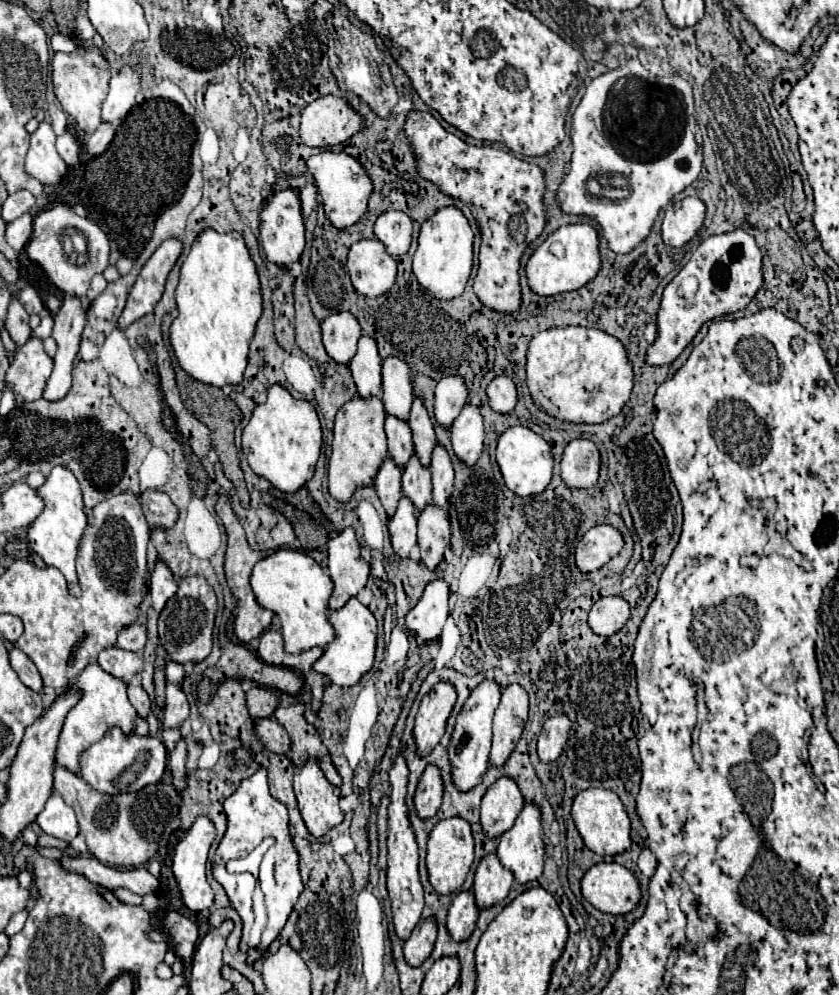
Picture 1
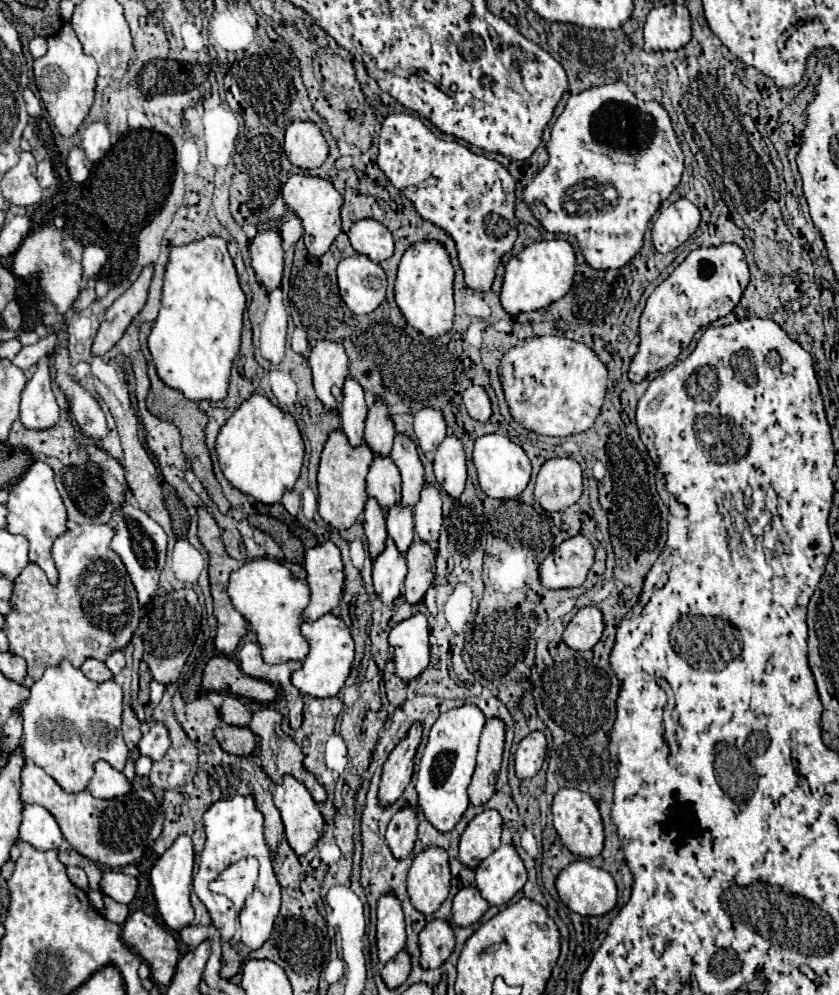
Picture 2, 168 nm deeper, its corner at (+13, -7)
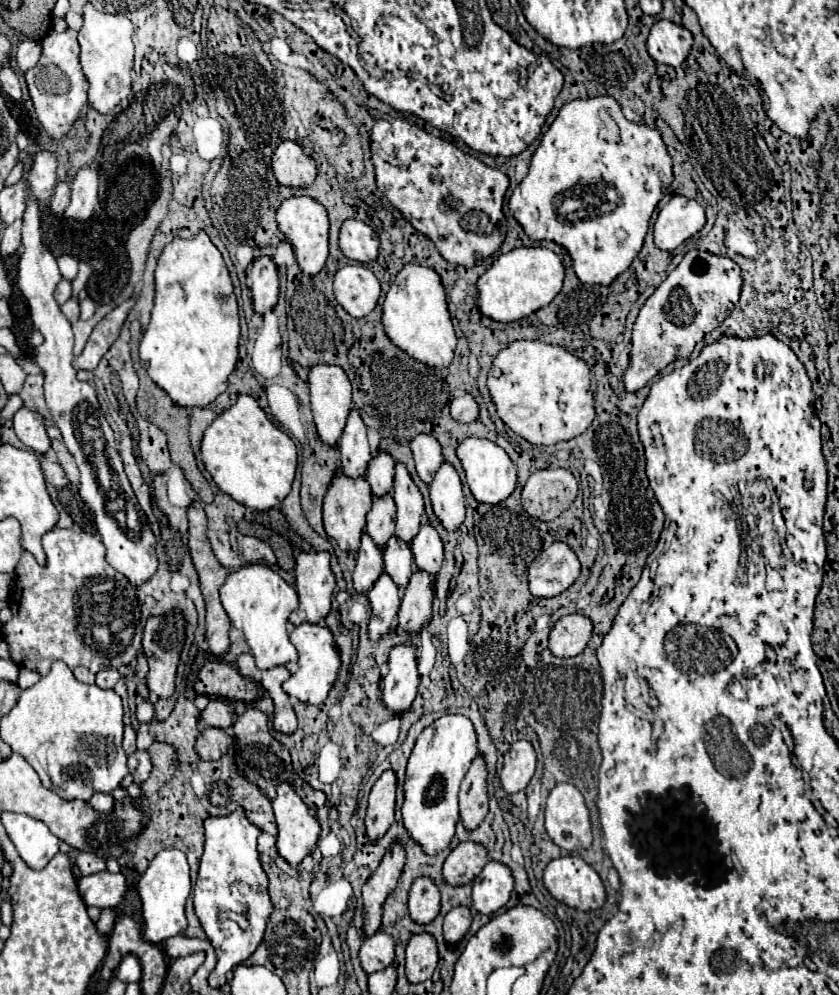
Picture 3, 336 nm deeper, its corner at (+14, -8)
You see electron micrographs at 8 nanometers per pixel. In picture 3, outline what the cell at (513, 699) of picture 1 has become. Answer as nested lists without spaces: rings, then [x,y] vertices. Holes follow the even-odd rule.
[[[478,753],[460,787],[460,819],[466,829],[476,829],[488,813],[488,771]]]

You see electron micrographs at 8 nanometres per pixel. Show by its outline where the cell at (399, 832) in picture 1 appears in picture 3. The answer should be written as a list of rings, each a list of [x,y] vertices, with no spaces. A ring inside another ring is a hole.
[[[378,929],[372,937],[366,937],[360,947],[360,961],[364,971],[370,975],[374,971],[386,969],[394,961],[394,951],[396,945],[388,933]]]

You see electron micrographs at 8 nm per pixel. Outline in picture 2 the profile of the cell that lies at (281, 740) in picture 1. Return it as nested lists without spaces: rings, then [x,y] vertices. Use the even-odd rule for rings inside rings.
[[[225,722],[215,728],[215,738],[221,744],[221,748],[229,754],[235,756],[249,756],[253,748],[257,746],[257,736],[249,732],[249,728],[237,728],[237,726],[227,726]]]

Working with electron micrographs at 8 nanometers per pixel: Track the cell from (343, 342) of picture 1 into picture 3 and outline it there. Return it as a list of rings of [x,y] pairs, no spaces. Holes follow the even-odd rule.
[[[314,365],[308,375],[308,385],[310,385],[310,397],[312,397],[312,415],[314,423],[318,429],[318,435],[324,443],[336,445],[344,425],[346,425],[346,415],[352,407],[352,385],[338,365]]]

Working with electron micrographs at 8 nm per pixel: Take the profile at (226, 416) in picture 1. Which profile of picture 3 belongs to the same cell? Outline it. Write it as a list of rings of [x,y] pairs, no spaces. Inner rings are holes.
[[[132,321],[130,323],[130,333],[132,333],[132,339],[130,339],[130,345],[132,345],[132,361],[134,361],[134,369],[140,377],[140,389],[138,389],[138,397],[136,397],[136,405],[138,405],[138,413],[148,419],[150,423],[158,425],[160,429],[164,429],[164,433],[168,435],[168,449],[170,449],[170,457],[176,465],[182,467],[186,479],[192,483],[194,491],[200,495],[202,503],[212,503],[212,489],[208,485],[208,481],[204,479],[204,475],[200,473],[198,465],[196,465],[196,457],[194,457],[194,451],[190,447],[190,437],[188,437],[188,431],[190,431],[190,415],[188,415],[188,409],[186,407],[180,407],[180,405],[174,405],[172,399],[168,397],[168,393],[164,393],[164,389],[160,389],[150,377],[148,373],[144,371],[142,363],[140,363],[140,357],[138,357],[138,343],[140,343],[140,337],[142,337],[142,327],[138,321]]]

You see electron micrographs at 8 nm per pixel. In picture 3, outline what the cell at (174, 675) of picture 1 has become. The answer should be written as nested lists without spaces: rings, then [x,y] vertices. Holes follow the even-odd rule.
[[[140,699],[138,709],[136,709],[136,717],[140,719],[140,723],[148,723],[154,717],[154,703],[148,699]]]

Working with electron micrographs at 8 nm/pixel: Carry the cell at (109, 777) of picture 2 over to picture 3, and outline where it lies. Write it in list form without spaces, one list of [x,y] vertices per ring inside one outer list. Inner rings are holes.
[[[94,793],[88,803],[90,803],[96,811],[108,813],[108,811],[112,811],[112,807],[114,807],[114,797],[112,797],[110,793]]]

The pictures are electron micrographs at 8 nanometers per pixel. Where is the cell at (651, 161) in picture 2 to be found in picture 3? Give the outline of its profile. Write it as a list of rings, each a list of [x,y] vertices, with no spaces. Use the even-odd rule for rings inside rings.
[[[610,95],[576,99],[560,109],[556,121],[542,137],[536,153],[532,155],[528,175],[510,197],[510,211],[530,239],[548,239],[566,247],[582,283],[608,285],[616,275],[624,273],[640,253],[650,217],[672,181],[672,157],[656,125],[628,121],[618,101]],[[608,187],[616,191],[616,197],[622,195],[622,199],[606,199],[604,191]]]

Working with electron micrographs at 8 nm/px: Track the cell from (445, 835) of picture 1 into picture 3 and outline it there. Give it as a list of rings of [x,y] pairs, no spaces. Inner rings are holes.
[[[418,877],[408,893],[408,909],[410,917],[426,925],[434,921],[434,917],[440,913],[440,889],[430,877]]]

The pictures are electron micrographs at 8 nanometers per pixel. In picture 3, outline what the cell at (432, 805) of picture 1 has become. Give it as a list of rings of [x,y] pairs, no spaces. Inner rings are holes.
[[[394,841],[388,847],[388,851],[386,851],[380,867],[376,869],[376,873],[364,883],[364,887],[362,887],[364,937],[378,931],[380,917],[382,917],[382,903],[384,903],[386,895],[396,887],[400,873],[404,869],[404,861],[406,861],[404,845],[400,845],[400,841]]]

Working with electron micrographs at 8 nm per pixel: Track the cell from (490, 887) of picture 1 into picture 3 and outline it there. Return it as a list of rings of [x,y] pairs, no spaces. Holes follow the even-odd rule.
[[[458,905],[456,909],[450,909],[448,915],[444,917],[444,939],[448,943],[458,943],[470,929],[472,919],[474,919],[474,915],[472,915],[470,907]]]

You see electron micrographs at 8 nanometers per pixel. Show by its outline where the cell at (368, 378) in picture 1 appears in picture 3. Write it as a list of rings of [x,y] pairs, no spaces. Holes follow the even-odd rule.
[[[356,407],[350,409],[344,433],[340,437],[340,455],[342,455],[342,469],[348,477],[360,477],[366,473],[370,461],[370,447],[366,439],[366,425]]]

